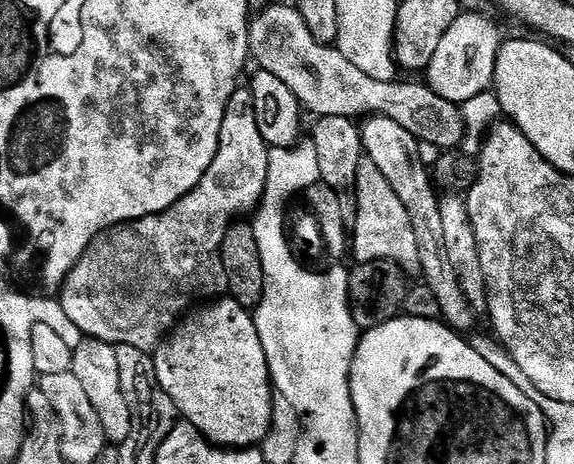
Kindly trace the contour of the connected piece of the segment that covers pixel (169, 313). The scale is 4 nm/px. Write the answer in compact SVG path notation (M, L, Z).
M244 85L237 86L226 105L226 117L222 117L220 148L200 184L185 199L160 215L139 219L135 225L111 227L109 231L103 231L72 266L58 300L66 317L78 327L82 335L116 347L134 345L134 349L152 353L181 322L195 299L215 301L227 296L227 277L220 247L233 222L246 216L244 214L247 211L248 214L255 212L260 206L266 189L269 150L268 142L262 133L258 133L258 117L254 113L251 90Z

